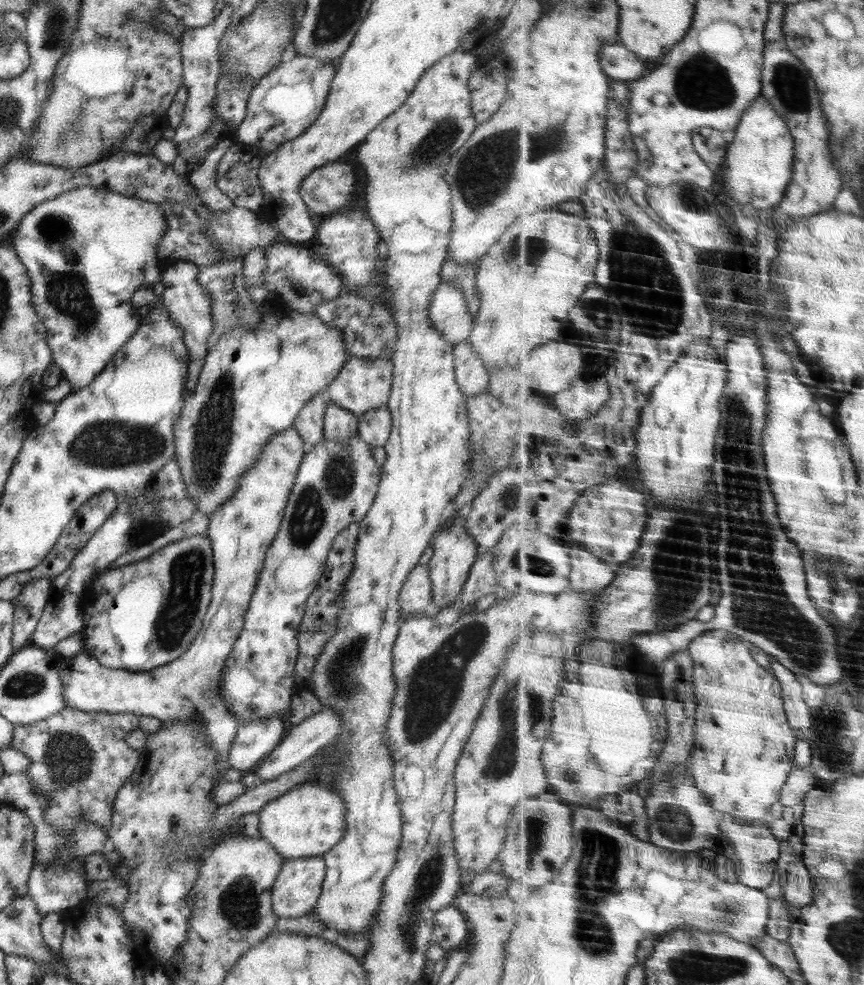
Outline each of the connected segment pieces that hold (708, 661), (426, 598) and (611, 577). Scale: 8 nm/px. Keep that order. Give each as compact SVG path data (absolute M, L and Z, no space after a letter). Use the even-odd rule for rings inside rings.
M726 629L706 631L692 641L689 651L695 662L695 694L699 700L698 742L691 760L691 772L697 779L697 786L708 795L712 806L733 814L742 822L769 819L772 806L780 802L791 772L797 767L799 738L787 715L782 683L755 658L740 635Z
M418 564L404 581L400 591L400 614L403 618L416 614L430 614L432 608L432 583L427 566Z
M583 546L572 548L572 588L582 592L595 592L602 594L617 578L617 573L612 570L608 562L594 556L590 550L584 550Z

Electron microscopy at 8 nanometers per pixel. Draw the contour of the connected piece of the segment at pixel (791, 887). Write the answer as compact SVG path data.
M792 835L786 841L782 842L782 856L778 866L777 886L786 896L786 900L792 903L796 908L804 908L812 904L815 899L814 875L805 863L804 850L806 842L800 836Z

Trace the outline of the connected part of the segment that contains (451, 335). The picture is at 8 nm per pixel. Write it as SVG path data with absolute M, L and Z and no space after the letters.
M440 283L432 293L429 319L433 327L454 345L466 342L475 322L470 314L463 290L453 284Z

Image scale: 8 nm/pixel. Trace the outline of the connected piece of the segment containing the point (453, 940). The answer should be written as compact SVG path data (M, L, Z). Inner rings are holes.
M452 905L436 912L432 940L449 951L460 946L470 936L470 926L465 916Z

